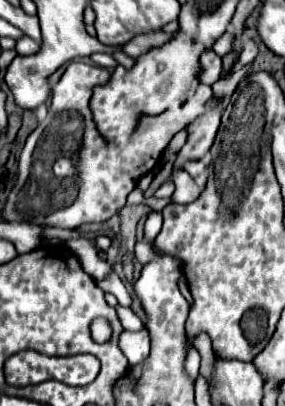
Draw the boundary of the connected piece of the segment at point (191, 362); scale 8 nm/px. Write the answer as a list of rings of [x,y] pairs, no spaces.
[[[192,345],[192,353],[186,357],[186,373],[192,375],[192,383],[198,379],[198,369],[200,369],[200,353]]]

